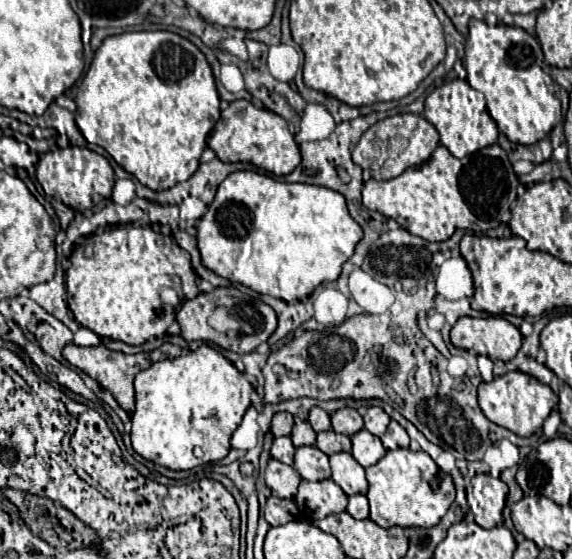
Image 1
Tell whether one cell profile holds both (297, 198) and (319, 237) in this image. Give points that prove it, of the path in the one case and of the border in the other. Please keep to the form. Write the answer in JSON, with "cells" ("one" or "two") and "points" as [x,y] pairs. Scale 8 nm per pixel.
{"cells":"one","points":[[306,218]]}

